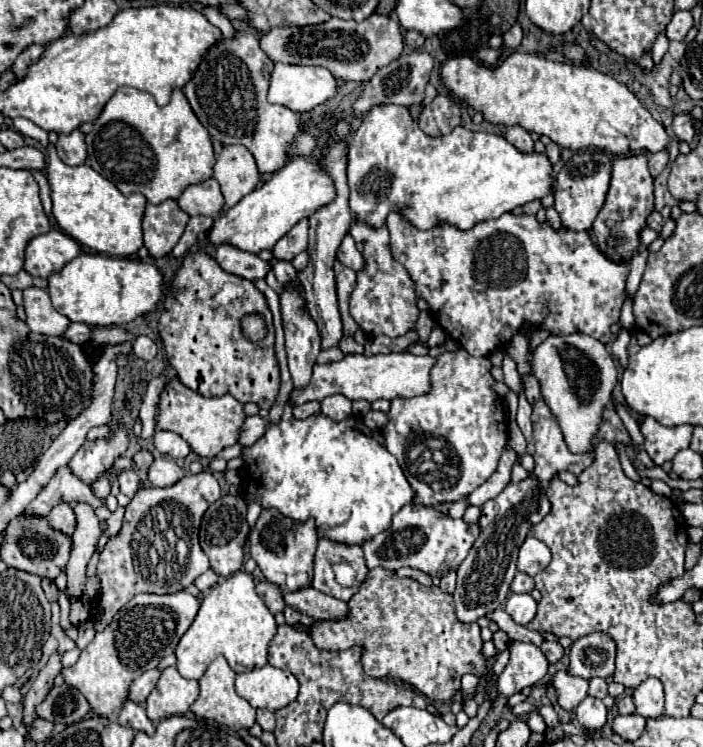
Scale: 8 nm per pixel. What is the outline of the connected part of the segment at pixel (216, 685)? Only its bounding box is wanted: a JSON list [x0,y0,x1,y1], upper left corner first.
[190,655,256,731]

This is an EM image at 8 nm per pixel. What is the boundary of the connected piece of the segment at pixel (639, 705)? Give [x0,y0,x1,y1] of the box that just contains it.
[632,677,664,719]

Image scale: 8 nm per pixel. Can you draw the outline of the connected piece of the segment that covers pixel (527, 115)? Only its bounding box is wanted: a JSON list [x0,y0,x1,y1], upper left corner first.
[440,53,668,155]

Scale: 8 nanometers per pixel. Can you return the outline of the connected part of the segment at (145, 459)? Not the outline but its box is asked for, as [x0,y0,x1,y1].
[134,451,154,475]

